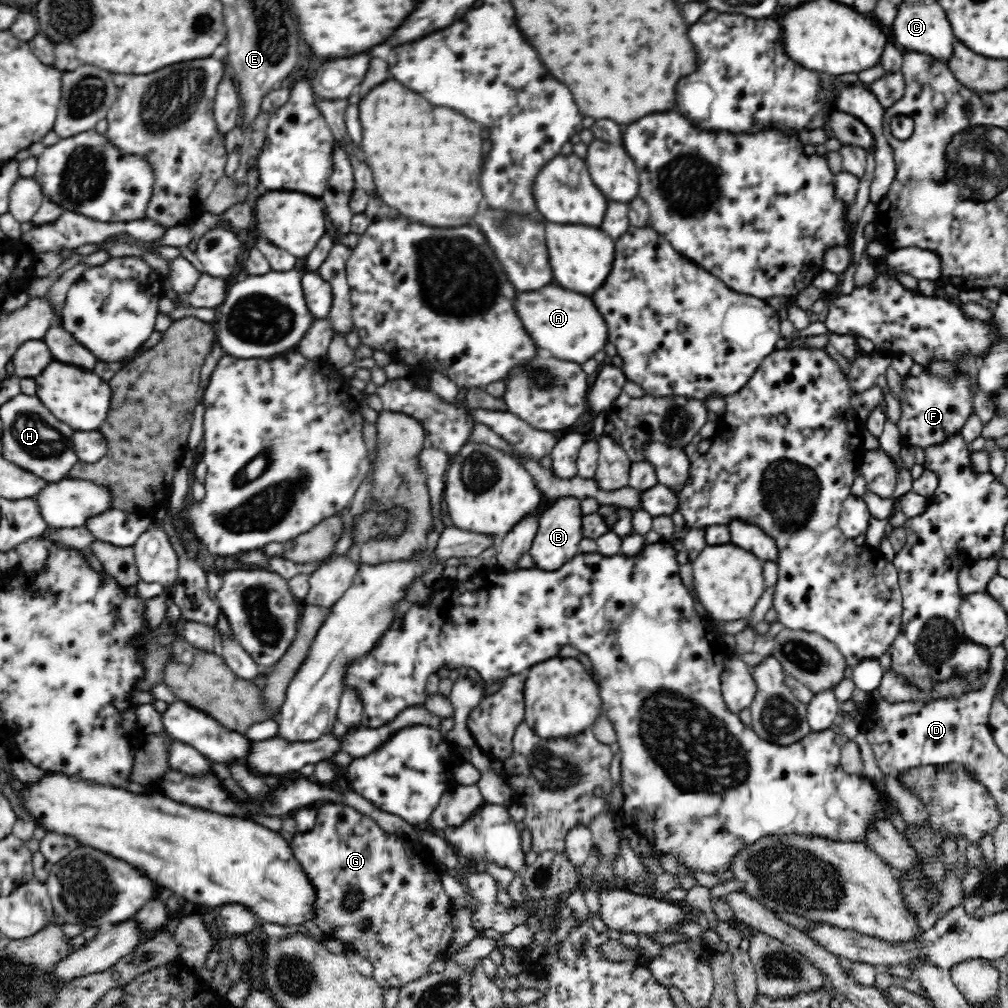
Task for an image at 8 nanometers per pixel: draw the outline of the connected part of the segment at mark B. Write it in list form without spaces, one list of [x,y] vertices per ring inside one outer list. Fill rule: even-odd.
[[[559,497],[550,507],[541,512],[538,517],[540,526],[536,530],[536,536],[528,552],[535,568],[553,571],[579,554],[580,540],[583,539],[582,518],[580,499],[576,497]]]

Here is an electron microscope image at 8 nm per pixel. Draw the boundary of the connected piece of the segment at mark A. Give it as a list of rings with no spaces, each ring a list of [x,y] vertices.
[[[544,286],[538,292],[520,294],[516,300],[516,311],[538,350],[548,351],[560,360],[581,366],[610,342],[608,325],[594,305],[594,300],[558,286]]]

